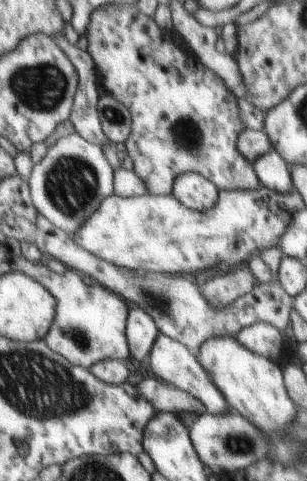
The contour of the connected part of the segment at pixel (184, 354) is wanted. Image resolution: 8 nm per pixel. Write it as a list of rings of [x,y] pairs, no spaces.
[[[159,333],[151,348],[147,361],[150,363],[152,373],[161,377],[163,381],[173,383],[175,387],[178,387],[183,391],[188,391],[191,395],[199,398],[212,414],[218,414],[225,410],[229,410],[223,394],[215,387],[215,384],[212,383],[205,369],[201,367],[201,364],[196,358],[196,353],[192,352],[180,341],[171,339],[168,335]]]

